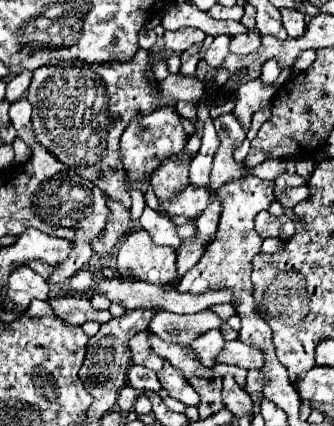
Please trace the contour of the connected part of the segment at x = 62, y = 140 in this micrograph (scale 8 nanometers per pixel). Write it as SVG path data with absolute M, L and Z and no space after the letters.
M139 49L135 57L127 63L103 63L103 65L85 65L75 67L69 63L57 67L39 67L33 71L31 85L27 89L27 101L33 105L33 131L35 139L53 153L67 169L73 169L79 177L95 183L105 195L115 201L121 201L127 209L131 207L131 197L125 189L125 169L121 163L119 139L127 123L137 115L147 115L159 109L159 91L149 85L149 53Z

